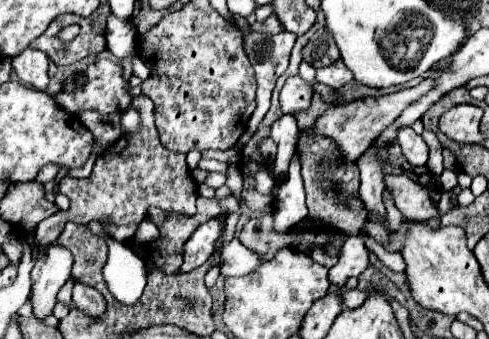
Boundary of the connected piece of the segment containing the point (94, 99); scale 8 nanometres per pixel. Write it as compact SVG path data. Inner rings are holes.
M96 60L94 64L90 64L84 72L84 84L82 88L78 88L78 92L58 92L54 96L54 100L58 102L58 106L62 106L66 112L70 114L78 114L82 110L96 110L102 116L108 116L112 112L126 112L126 108L130 106L130 96L126 90L126 80L124 80L124 68L112 60Z

